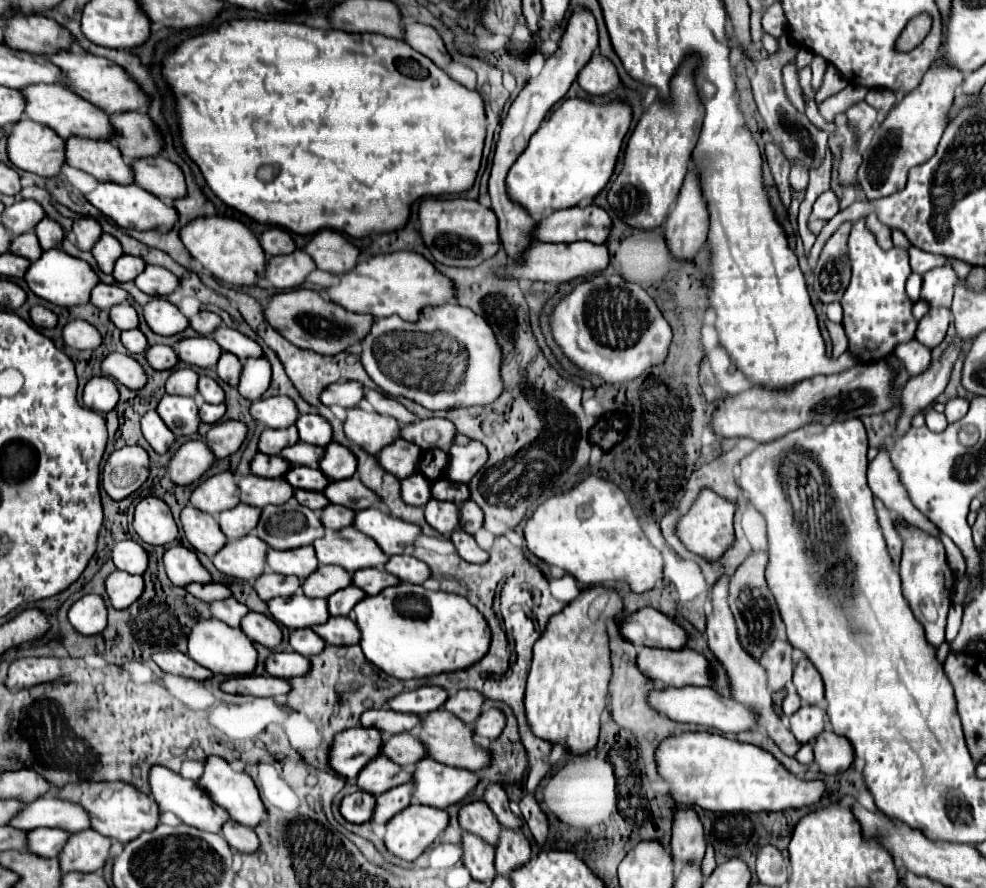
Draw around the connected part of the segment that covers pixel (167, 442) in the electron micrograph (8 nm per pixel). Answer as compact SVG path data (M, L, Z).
M148 410L148 412L142 416L140 426L142 426L144 438L148 440L148 444L150 444L158 454L166 452L166 450L174 444L174 440L176 440L176 436L168 430L168 426L162 422L162 418L158 416L156 410Z

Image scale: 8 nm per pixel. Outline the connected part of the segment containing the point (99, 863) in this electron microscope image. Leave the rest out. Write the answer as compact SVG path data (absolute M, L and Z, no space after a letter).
M80 830L74 832L64 848L60 850L60 870L62 872L98 872L102 870L110 850L110 838L94 832Z

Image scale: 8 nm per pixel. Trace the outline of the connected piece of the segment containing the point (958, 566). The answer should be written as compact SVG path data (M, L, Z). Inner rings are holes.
M940 534L940 536L942 536L942 544L944 544L944 548L946 548L946 556L948 556L948 564L950 564L952 572L954 572L958 578L962 578L966 566L964 566L964 558L962 558L960 550L956 548L956 544L954 544L948 536L944 536L944 534Z

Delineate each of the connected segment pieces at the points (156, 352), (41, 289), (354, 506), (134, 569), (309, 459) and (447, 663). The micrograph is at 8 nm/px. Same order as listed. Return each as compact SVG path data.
M150 346L144 350L144 356L154 370L168 370L178 362L178 356L170 346Z
M64 250L42 252L42 256L36 262L32 262L30 268L26 270L24 280L36 296L40 296L56 306L66 306L66 308L78 306L78 304L88 304L90 292L92 292L94 284L98 284L98 276L92 272L92 268L84 260L72 258Z
M346 478L346 480L338 480L338 482L330 482L322 494L332 502L332 504L340 504L350 508L352 512L360 512L370 508L370 504L374 504L378 500L378 496L374 496L368 488L364 488L364 484L356 478Z
M134 540L116 542L112 548L112 560L118 570L126 570L130 574L142 574L146 570L146 552Z
M296 442L288 448L284 448L280 452L280 456L284 460L288 460L290 464L298 464L298 466L314 466L318 468L318 456L322 454L320 446L312 446L306 442Z
M400 582L376 596L362 598L352 610L360 628L360 648L368 662L398 680L426 678L454 672L478 662L490 646L490 628L484 616L462 596L432 592L424 586Z

